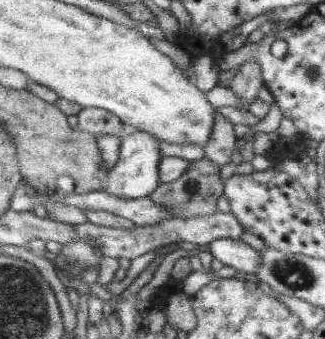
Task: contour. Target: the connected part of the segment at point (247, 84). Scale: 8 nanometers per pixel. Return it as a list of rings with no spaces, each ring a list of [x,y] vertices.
[[[249,59],[240,65],[238,73],[230,83],[230,87],[241,97],[241,104],[238,107],[240,110],[250,109],[250,105],[262,91],[262,85],[265,85],[263,71],[255,59]]]

